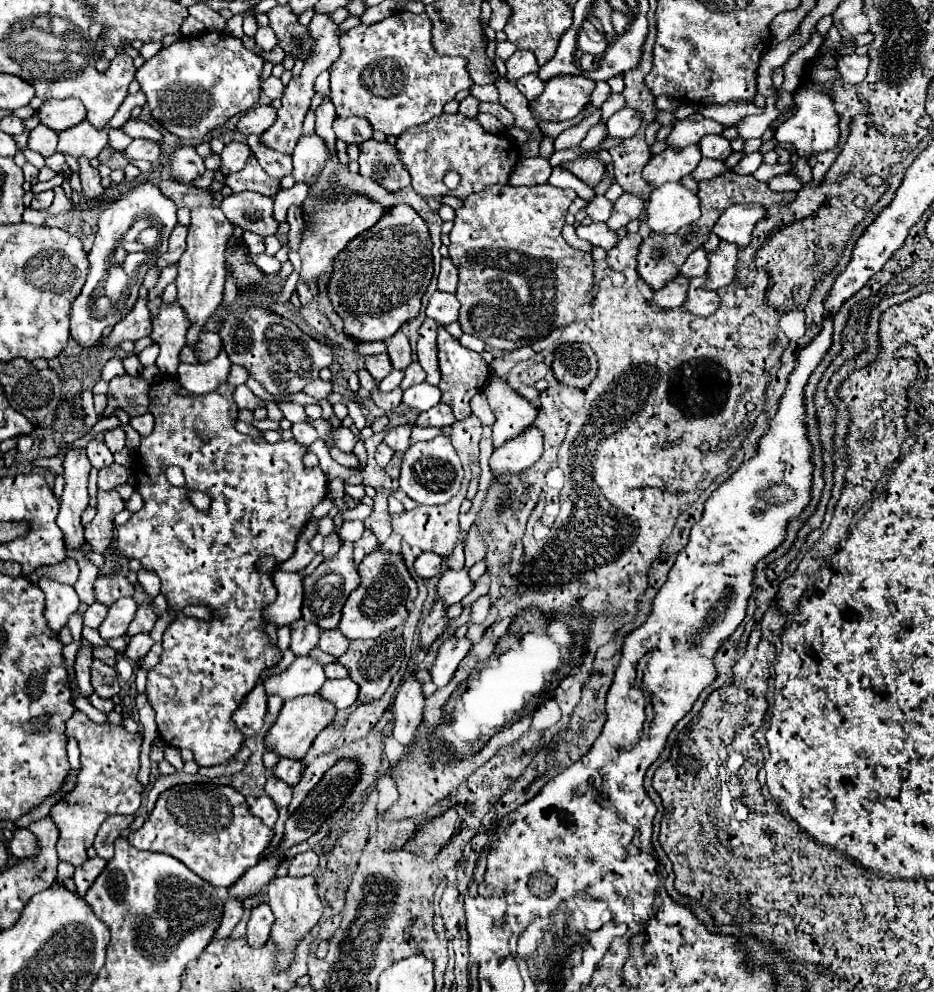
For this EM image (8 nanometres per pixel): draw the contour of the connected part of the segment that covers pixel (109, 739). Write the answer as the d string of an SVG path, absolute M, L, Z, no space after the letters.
M80 711L66 721L66 735L78 741L82 767L76 777L76 787L50 809L50 819L60 831L56 843L58 857L74 867L80 867L88 859L86 849L92 847L96 831L104 819L116 813L130 815L140 807L144 787L138 783L136 775L140 769L142 737L138 733L128 733L124 725L94 723Z

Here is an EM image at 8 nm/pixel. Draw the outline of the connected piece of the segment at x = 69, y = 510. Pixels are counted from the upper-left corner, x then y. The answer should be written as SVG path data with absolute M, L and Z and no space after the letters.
M70 449L66 451L64 459L64 493L60 497L60 513L56 517L56 525L64 533L66 551L80 551L86 543L84 527L80 523L80 515L88 507L88 475L90 475L90 461L84 449Z

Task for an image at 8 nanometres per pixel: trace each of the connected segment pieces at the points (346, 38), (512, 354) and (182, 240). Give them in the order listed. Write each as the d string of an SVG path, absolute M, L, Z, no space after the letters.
M394 11L380 23L374 25L358 25L346 31L340 37L340 59L332 65L332 79L330 79L330 95L336 107L338 117L364 117L372 123L374 129L380 129L386 135L402 135L406 129L428 123L432 117L438 117L444 111L444 105L456 97L458 91L470 89L472 79L466 71L466 63L460 57L442 57L432 51L430 43L430 29L428 15L420 13L414 15L410 11Z
M522 347L522 349L516 349L516 351L508 351L508 353L504 353L502 357L494 359L494 361L490 363L490 371L492 371L492 375L506 377L508 371L510 371L518 361L526 361L526 359L530 359L530 357L534 357L534 351L532 351L530 347Z
M176 225L174 227L174 231L170 235L170 241L168 241L170 243L168 251L156 263L158 269L164 269L164 267L168 267L172 263L178 263L180 255L186 251L186 233L188 233L188 229L184 225Z

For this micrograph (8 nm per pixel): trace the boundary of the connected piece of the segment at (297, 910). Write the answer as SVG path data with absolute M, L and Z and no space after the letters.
M312 875L306 877L276 877L268 885L268 905L272 907L272 913L276 917L272 925L272 939L278 949L278 969L286 969L292 961L294 955L292 951L296 949L296 943L318 923L322 915L322 903L316 893L316 881Z

